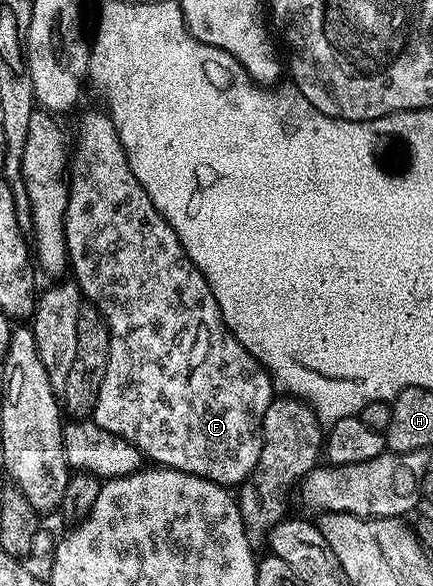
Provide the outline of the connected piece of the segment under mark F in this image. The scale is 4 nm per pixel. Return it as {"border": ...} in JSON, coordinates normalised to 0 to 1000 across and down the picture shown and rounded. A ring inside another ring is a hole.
{"border":[[[236,184],[210,186],[182,206],[182,235],[169,241],[169,259],[159,268],[159,300],[155,312],[155,352],[150,353],[150,415],[155,416],[155,442],[169,478],[182,490],[185,502],[208,519],[229,529],[229,536],[242,544],[247,563],[256,567],[252,578],[252,619],[242,626],[242,647],[229,662],[224,674],[224,695],[215,706],[219,724],[231,725],[242,735],[261,742],[279,742],[307,763],[330,771],[333,782],[349,780],[360,795],[381,800],[406,800],[443,807],[457,814],[483,817],[492,824],[517,831],[552,831],[561,821],[582,812],[603,783],[603,763],[607,761],[607,717],[612,701],[630,681],[630,652],[617,638],[607,621],[591,613],[529,565],[510,531],[501,524],[501,510],[492,510],[492,497],[483,483],[464,469],[464,462],[441,442],[427,442],[430,428],[413,411],[400,411],[400,428],[381,425],[372,418],[372,374],[376,369],[353,353],[344,333],[316,312],[307,292],[298,285],[298,271],[289,265],[289,251],[279,251],[279,237],[270,230],[256,195]]]}

